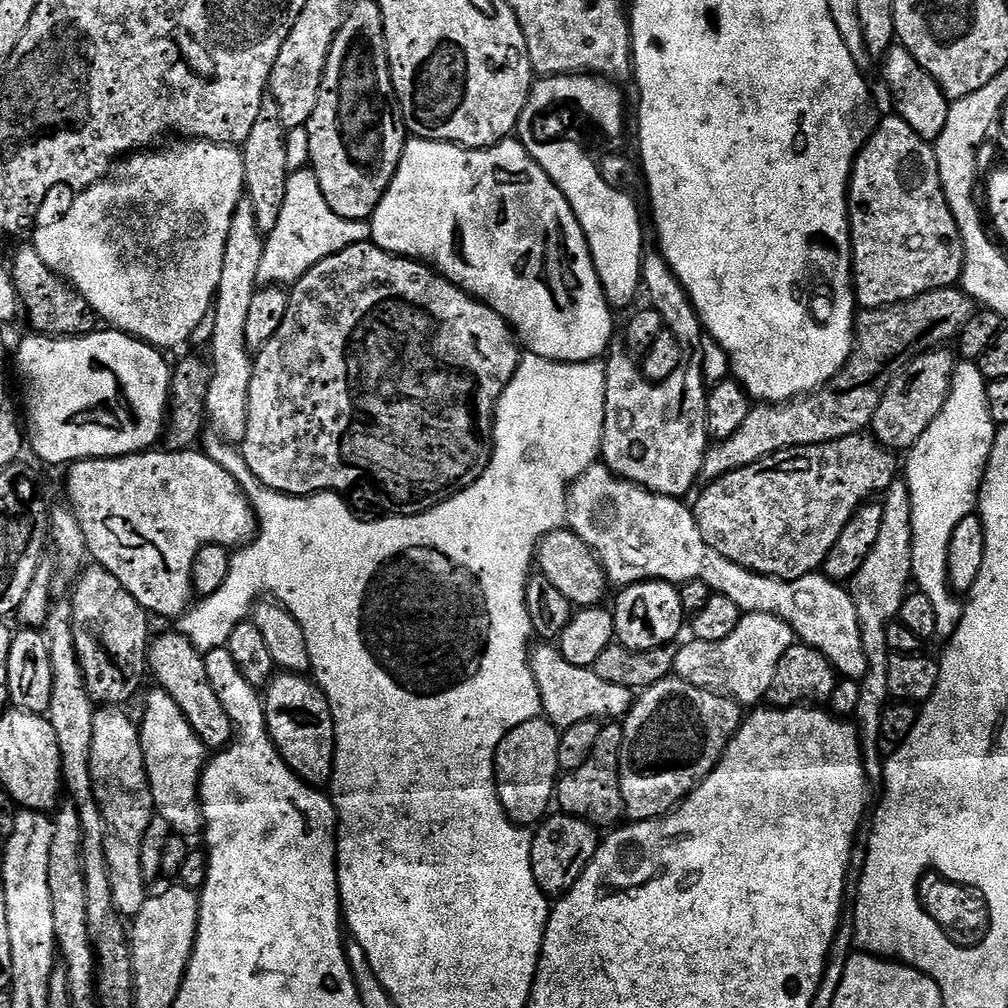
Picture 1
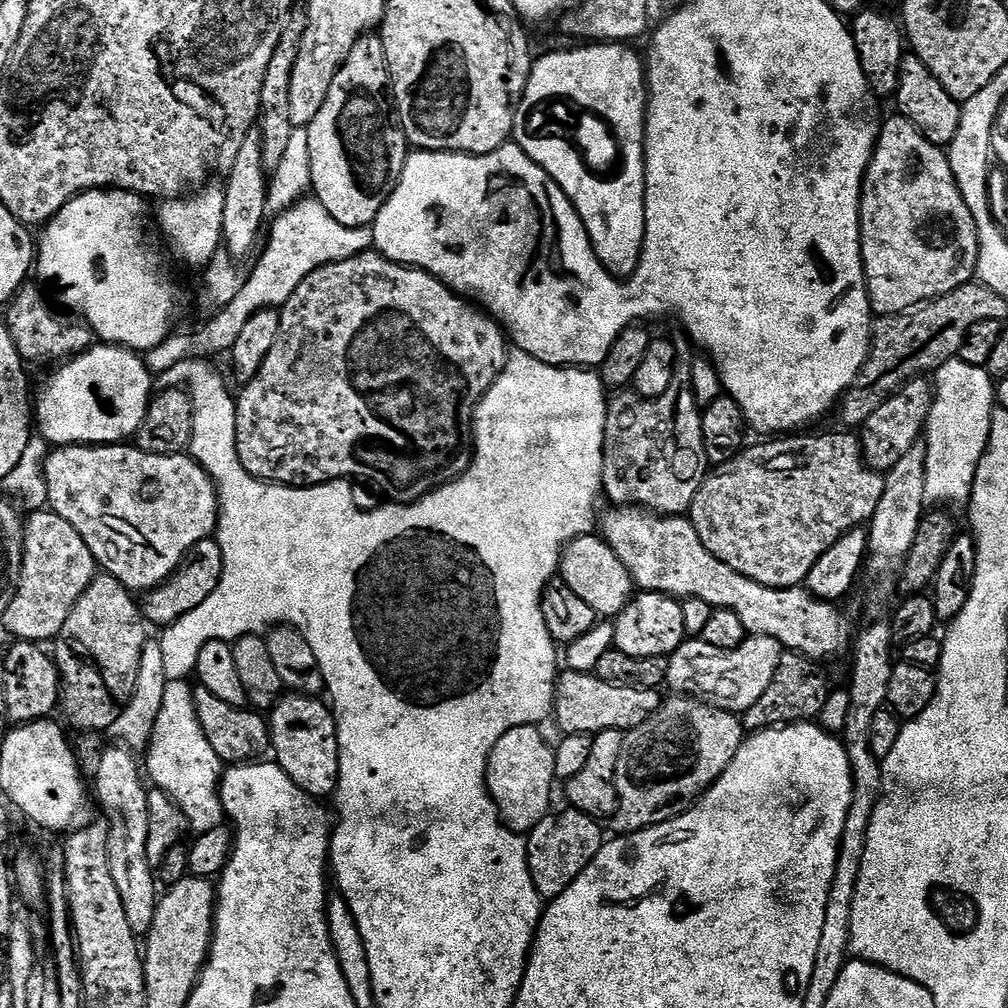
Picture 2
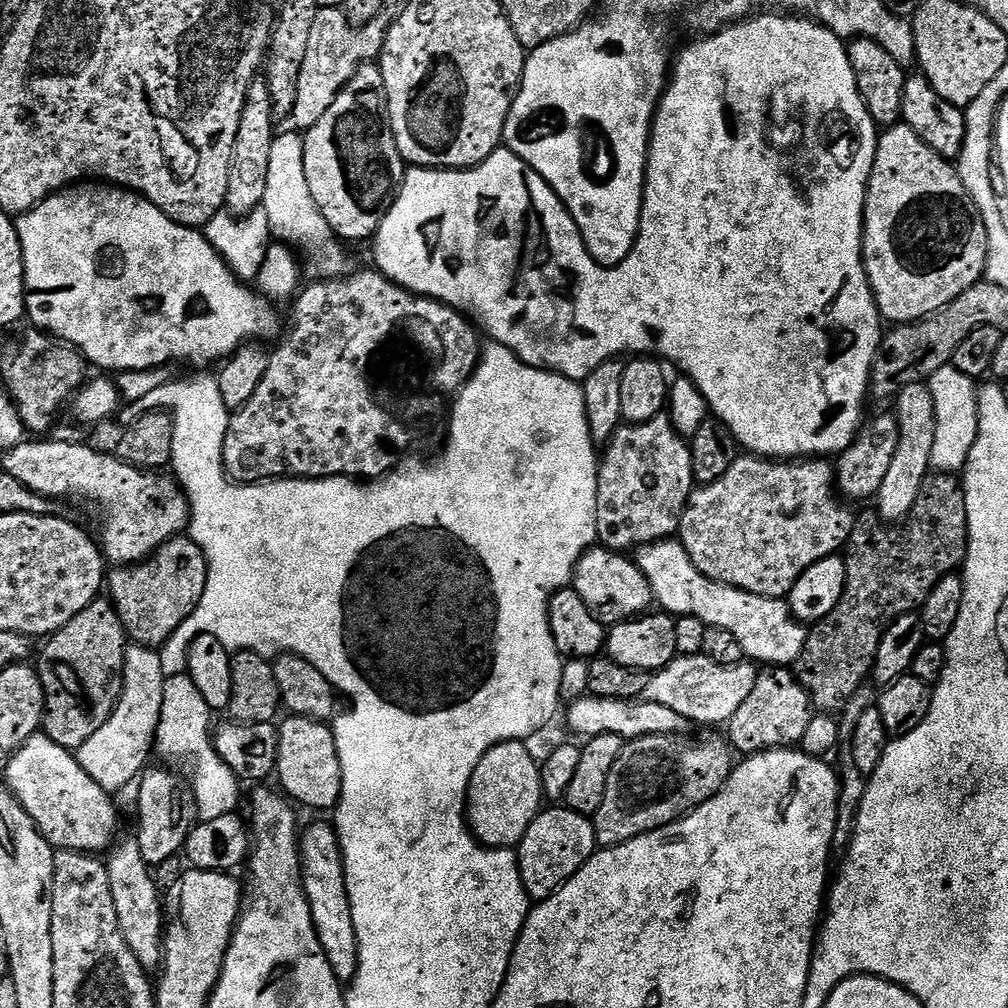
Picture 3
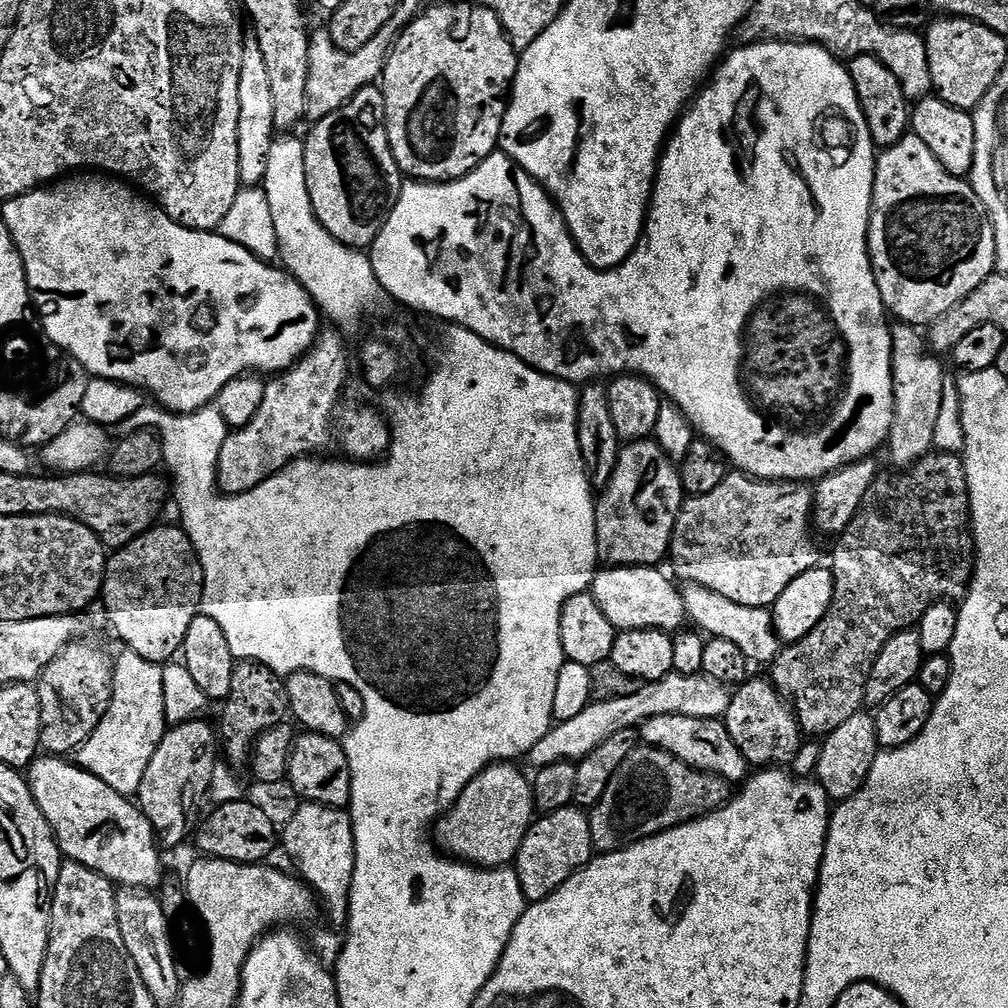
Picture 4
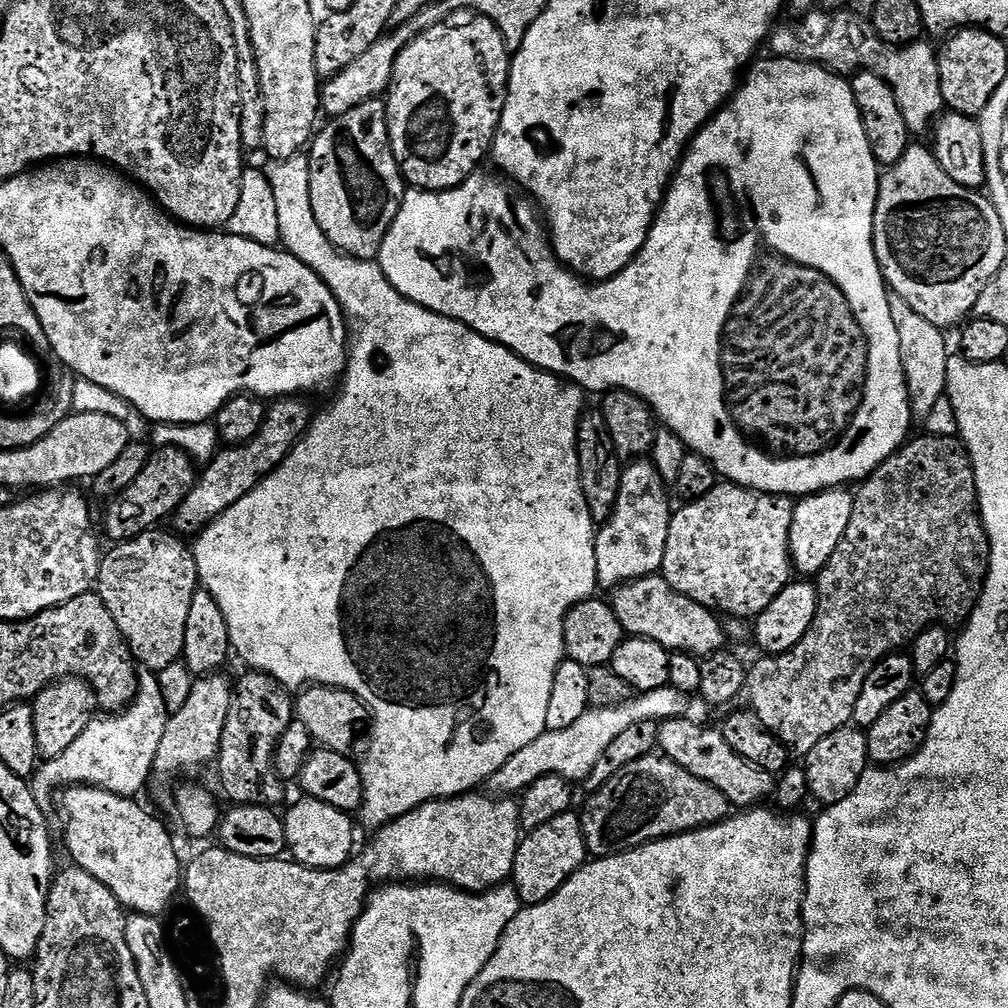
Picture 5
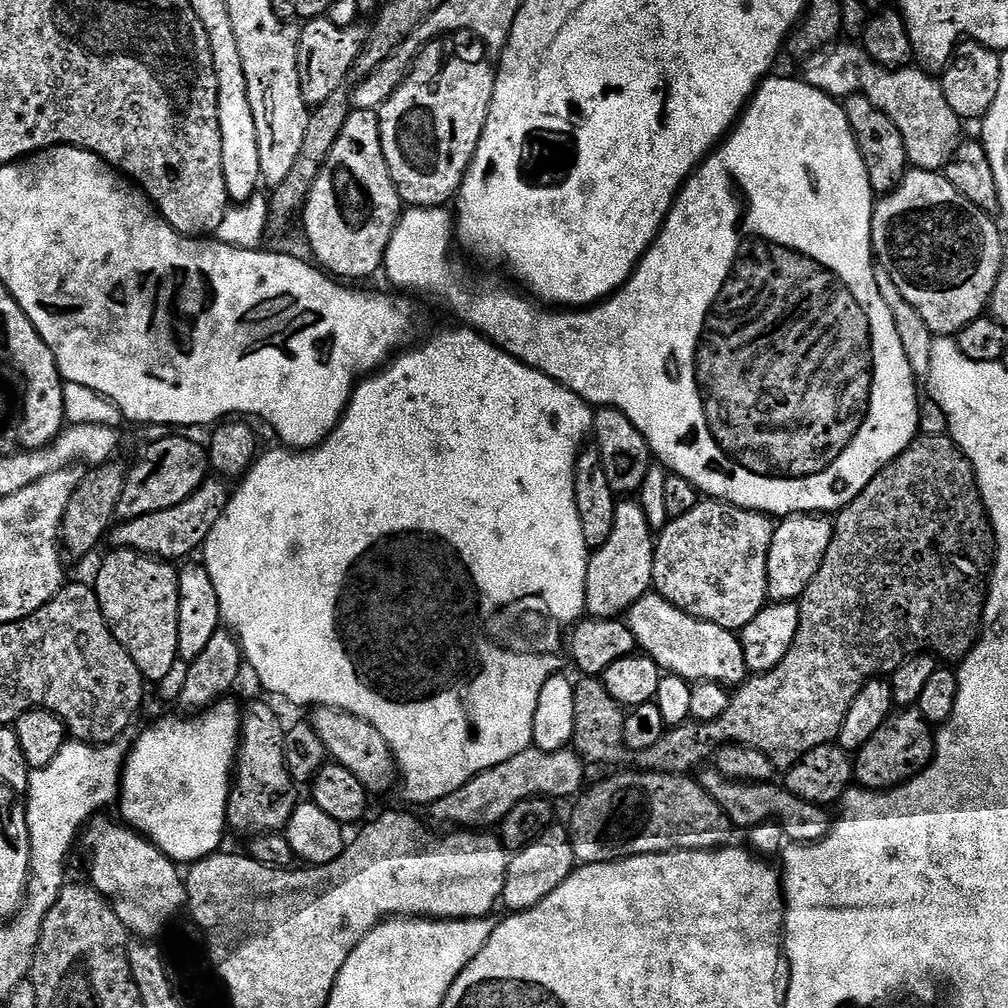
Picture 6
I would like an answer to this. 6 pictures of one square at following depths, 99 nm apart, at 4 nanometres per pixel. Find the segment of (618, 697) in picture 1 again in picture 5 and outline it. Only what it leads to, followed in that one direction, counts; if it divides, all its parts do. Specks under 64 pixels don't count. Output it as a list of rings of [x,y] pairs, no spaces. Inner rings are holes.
[[[688,719],[665,720],[660,724],[658,748],[663,755],[682,766],[682,770],[690,770],[694,778],[702,778],[702,782],[710,782],[710,786],[722,790],[733,809],[751,810],[763,805],[767,801],[764,799],[767,796],[769,799],[775,793],[777,777],[746,762],[746,758],[742,758],[742,754],[738,754],[738,750],[734,750],[730,747],[730,742],[726,742],[719,727],[707,728],[704,724],[695,724]]]

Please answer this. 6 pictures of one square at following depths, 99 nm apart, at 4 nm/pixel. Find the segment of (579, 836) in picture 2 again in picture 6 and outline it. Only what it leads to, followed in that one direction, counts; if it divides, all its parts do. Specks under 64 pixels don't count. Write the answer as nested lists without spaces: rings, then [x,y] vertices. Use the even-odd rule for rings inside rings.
[[[553,826],[544,832],[536,840],[531,840],[525,848],[519,849],[508,861],[508,873],[506,874],[506,886],[502,897],[503,907],[508,907],[512,912],[525,912],[527,908],[538,906],[572,872],[576,871],[578,861],[574,854],[572,838],[567,827]]]

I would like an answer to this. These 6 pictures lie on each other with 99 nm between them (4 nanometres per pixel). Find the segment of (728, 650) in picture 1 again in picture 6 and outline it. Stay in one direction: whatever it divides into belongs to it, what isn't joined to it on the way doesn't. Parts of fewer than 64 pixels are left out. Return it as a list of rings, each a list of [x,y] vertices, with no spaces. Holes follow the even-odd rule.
[[[535,746],[527,748],[514,758],[480,772],[473,780],[466,782],[466,786],[435,801],[434,808],[442,819],[453,820],[456,826],[496,826],[504,821],[510,810],[514,810],[514,806],[518,806],[518,802],[531,796],[549,794],[554,798],[572,795],[575,797],[585,787],[586,764],[579,751],[570,751],[567,747],[556,752],[544,752]]]

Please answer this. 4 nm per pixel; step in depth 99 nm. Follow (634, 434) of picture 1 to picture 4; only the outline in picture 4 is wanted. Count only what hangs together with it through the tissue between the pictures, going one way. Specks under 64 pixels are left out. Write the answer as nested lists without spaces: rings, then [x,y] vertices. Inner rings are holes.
[[[655,439],[625,443],[619,449],[607,487],[596,500],[596,550],[599,559],[605,565],[621,568],[651,568],[659,565],[659,560],[669,555],[674,526],[685,499],[679,467],[663,452]]]

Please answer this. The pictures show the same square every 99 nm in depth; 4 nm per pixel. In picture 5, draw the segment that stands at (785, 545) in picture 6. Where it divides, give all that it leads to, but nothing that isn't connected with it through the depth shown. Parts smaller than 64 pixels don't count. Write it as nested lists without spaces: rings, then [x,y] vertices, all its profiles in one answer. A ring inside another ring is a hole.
[[[844,486],[828,488],[825,492],[813,492],[811,496],[805,496],[795,501],[792,510],[788,554],[792,557],[793,569],[804,575],[801,577],[819,577],[820,571],[830,562],[830,554],[834,554],[834,550],[838,550],[838,542],[842,542],[842,538],[846,534],[846,526],[850,526],[850,514],[854,514],[855,501],[855,495]]]

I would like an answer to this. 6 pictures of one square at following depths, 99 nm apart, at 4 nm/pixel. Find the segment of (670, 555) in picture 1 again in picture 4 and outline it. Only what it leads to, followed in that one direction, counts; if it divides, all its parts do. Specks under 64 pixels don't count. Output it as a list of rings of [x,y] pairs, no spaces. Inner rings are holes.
[[[697,584],[687,585],[682,592],[684,605],[688,611],[688,620],[696,623],[695,627],[709,637],[726,638],[726,642],[734,642],[742,654],[753,665],[771,665],[782,651],[782,641],[772,625],[772,614],[767,608],[754,606],[738,606],[738,602],[730,602],[730,598],[722,598],[722,594],[714,594],[714,590],[706,590]]]

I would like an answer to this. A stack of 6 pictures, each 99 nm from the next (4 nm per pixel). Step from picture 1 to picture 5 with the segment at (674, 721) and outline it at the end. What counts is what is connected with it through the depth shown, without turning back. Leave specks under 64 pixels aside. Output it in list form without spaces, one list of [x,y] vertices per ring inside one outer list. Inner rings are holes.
[[[653,754],[630,762],[610,782],[606,782],[597,792],[587,797],[588,805],[582,811],[584,826],[584,845],[593,857],[614,856],[618,852],[628,852],[631,848],[640,848],[653,840],[664,840],[667,836],[680,836],[684,832],[695,832],[697,828],[706,828],[709,824],[718,824],[728,819],[730,805],[726,794],[702,778],[694,778],[690,770],[682,770],[674,761],[663,754]]]

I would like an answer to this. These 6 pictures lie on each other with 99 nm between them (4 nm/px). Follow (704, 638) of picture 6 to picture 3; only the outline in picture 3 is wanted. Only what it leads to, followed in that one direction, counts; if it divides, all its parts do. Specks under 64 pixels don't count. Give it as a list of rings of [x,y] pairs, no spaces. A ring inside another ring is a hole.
[[[603,546],[589,548],[578,561],[574,587],[582,602],[586,602],[586,606],[590,606],[592,613],[606,626],[621,624],[624,620],[647,613],[654,600],[652,587],[641,576],[635,563],[627,555]]]

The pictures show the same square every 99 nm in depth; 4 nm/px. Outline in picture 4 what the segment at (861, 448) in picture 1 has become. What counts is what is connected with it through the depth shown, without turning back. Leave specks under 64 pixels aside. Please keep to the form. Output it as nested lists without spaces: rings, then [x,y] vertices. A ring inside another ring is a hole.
[[[739,470],[729,471],[728,476],[710,494],[701,496],[688,496],[680,508],[680,513],[674,526],[672,535],[672,547],[670,549],[670,561],[672,568],[684,579],[685,585],[697,584],[706,590],[714,590],[714,594],[722,594],[722,598],[730,598],[730,602],[738,602],[738,606],[754,606],[755,608],[771,609],[776,599],[798,578],[798,574],[806,574],[806,570],[817,567],[821,563],[820,552],[816,549],[816,544],[812,541],[814,537],[814,525],[812,522],[812,498],[814,492],[807,483],[799,480],[758,480]]]

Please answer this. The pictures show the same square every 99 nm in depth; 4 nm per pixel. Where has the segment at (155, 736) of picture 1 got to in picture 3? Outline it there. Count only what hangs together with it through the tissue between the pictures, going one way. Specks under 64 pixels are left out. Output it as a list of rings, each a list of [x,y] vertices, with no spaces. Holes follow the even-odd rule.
[[[185,674],[165,679],[162,714],[156,727],[154,748],[158,756],[160,752],[162,759],[181,764],[185,772],[183,775],[192,779],[190,791],[194,812],[201,821],[235,813],[239,809],[242,788],[242,781],[236,777],[234,770],[230,770],[230,766],[226,766],[216,753],[216,745],[210,735],[210,729],[213,727],[212,712],[213,709],[206,702],[206,698],[202,698],[198,686],[194,686],[191,676]]]

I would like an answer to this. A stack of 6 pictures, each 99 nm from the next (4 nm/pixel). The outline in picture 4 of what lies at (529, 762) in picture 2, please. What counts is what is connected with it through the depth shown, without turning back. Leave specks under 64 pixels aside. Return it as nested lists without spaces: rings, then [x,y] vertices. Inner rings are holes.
[[[512,762],[488,765],[437,819],[434,840],[449,857],[477,868],[503,868],[515,861],[537,815],[531,779],[516,767]]]

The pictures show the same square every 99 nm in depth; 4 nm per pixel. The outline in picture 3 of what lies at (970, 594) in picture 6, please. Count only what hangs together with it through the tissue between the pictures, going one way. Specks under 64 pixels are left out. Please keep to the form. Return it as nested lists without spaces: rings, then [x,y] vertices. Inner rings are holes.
[[[929,475],[920,487],[912,513],[899,527],[875,523],[857,523],[853,527],[852,536],[846,545],[848,569],[842,598],[838,606],[830,610],[827,618],[819,621],[809,631],[806,646],[794,665],[800,685],[812,698],[813,709],[824,714],[839,713],[849,698],[865,687],[866,681],[871,677],[885,628],[893,624],[897,616],[905,616],[907,612],[919,610],[926,602],[930,590],[934,590],[936,583],[942,577],[955,573],[968,556],[968,519],[966,518],[964,489],[955,475]]]

